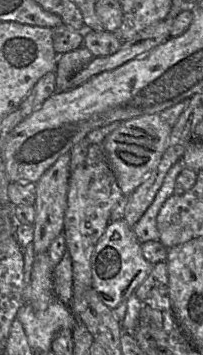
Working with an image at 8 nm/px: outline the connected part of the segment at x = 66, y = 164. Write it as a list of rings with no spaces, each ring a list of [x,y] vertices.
[[[71,154],[61,155],[36,182],[34,251],[48,252],[53,240],[64,232]]]

